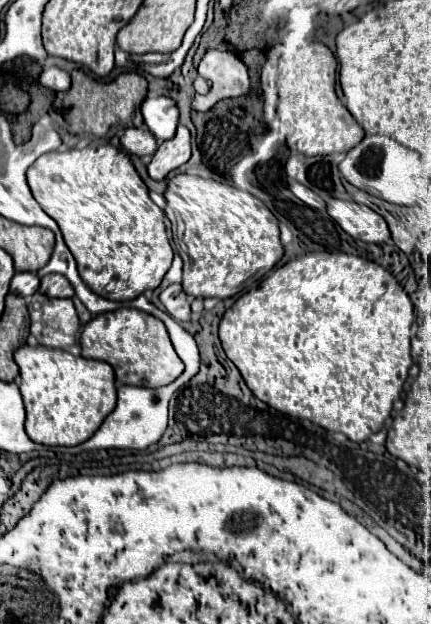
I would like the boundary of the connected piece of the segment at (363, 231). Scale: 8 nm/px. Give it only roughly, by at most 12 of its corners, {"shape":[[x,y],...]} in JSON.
{"shape":[[329,198],[327,212],[355,240],[383,244],[387,222],[363,204]]}

